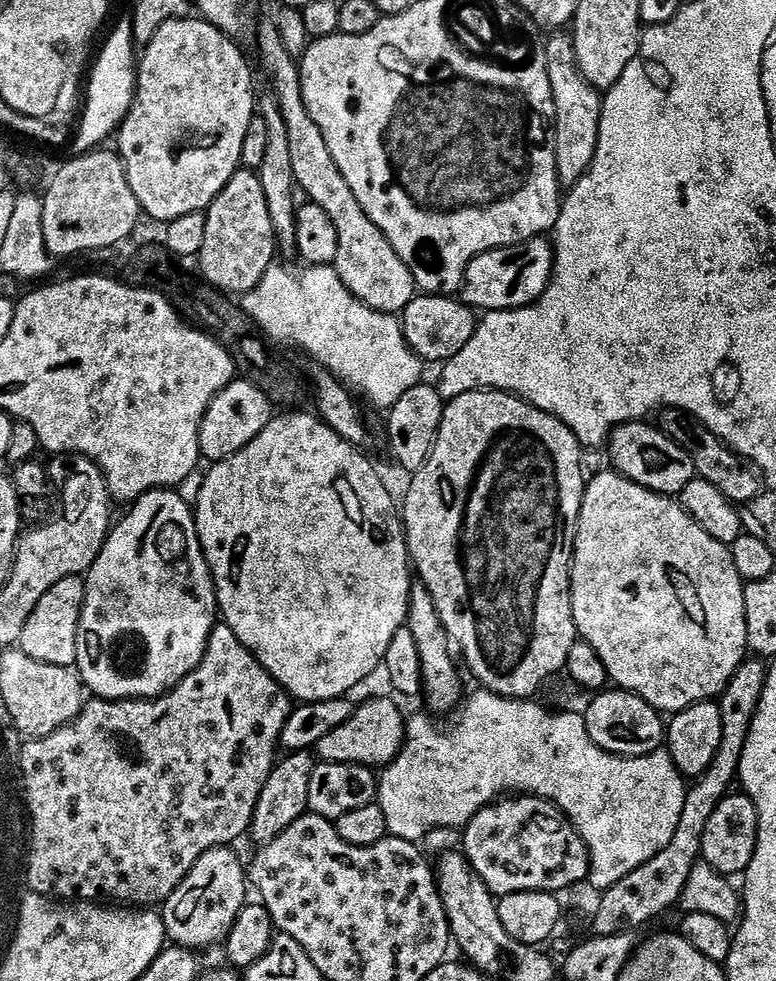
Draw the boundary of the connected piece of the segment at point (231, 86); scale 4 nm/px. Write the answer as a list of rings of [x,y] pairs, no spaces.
[[[189,18],[166,22],[166,26],[162,26],[162,30],[158,30],[158,34],[154,34],[154,38],[150,41],[148,47],[143,49],[136,68],[135,96],[125,120],[120,124],[114,136],[114,143],[117,144],[115,147],[118,149],[120,161],[124,164],[125,176],[130,184],[130,190],[133,191],[134,198],[140,203],[141,213],[145,217],[153,216],[154,219],[160,220],[159,222],[167,222],[174,218],[182,218],[182,214],[204,212],[212,205],[217,194],[226,186],[226,182],[230,182],[232,175],[241,167],[242,142],[246,140],[246,130],[257,111],[258,96],[257,93],[252,93],[252,72],[248,69],[248,62],[240,53],[240,48],[236,44],[239,43],[233,37],[227,36],[225,32],[218,31],[207,20]]]

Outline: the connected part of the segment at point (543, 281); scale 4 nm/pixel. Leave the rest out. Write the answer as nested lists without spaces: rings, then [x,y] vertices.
[[[535,236],[509,248],[495,248],[474,257],[466,266],[459,299],[481,313],[513,312],[515,308],[528,308],[540,299],[552,280],[554,248],[544,236]]]

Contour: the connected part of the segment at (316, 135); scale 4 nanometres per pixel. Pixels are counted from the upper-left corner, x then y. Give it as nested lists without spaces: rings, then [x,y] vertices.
[[[268,22],[256,32],[256,52],[260,55],[260,68],[268,79],[271,95],[276,98],[280,108],[282,122],[286,122],[286,135],[290,140],[290,166],[296,179],[296,188],[304,191],[311,203],[322,206],[336,227],[336,262],[335,269],[344,283],[346,290],[358,298],[366,306],[376,312],[399,314],[417,295],[418,289],[412,271],[394,254],[387,238],[370,222],[370,218],[358,206],[358,198],[350,186],[346,186],[346,178],[342,178],[342,170],[330,158],[330,150],[326,146],[326,138],[322,138],[322,130],[310,118],[300,90],[300,65],[285,48],[275,23]]]

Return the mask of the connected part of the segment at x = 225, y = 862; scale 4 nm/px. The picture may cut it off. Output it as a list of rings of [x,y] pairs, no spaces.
[[[231,847],[215,848],[202,854],[202,858],[198,858],[198,862],[194,862],[190,874],[186,874],[186,878],[182,878],[178,890],[174,890],[174,894],[170,894],[170,898],[164,901],[162,928],[167,939],[168,936],[172,939],[169,941],[173,945],[189,950],[201,950],[200,948],[212,948],[215,944],[223,945],[227,941],[228,931],[234,926],[238,914],[250,896],[250,884],[246,879],[245,865],[243,863],[240,865],[239,858],[232,851]]]

